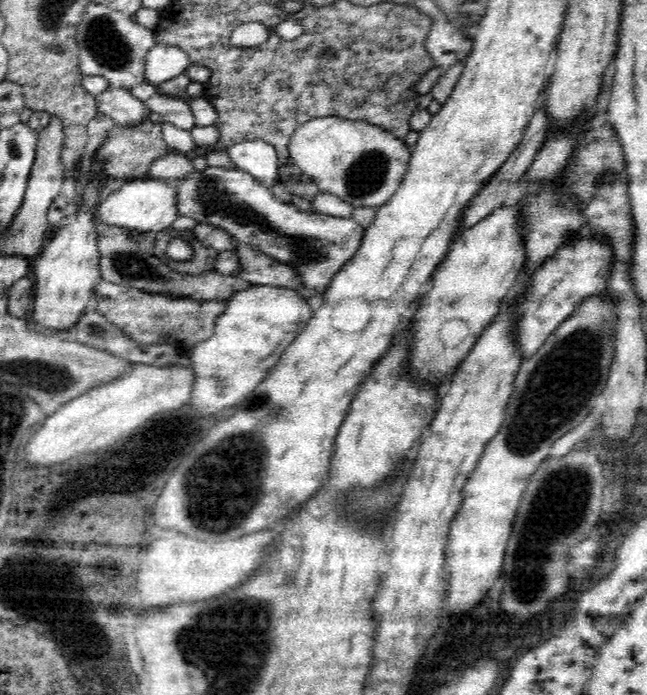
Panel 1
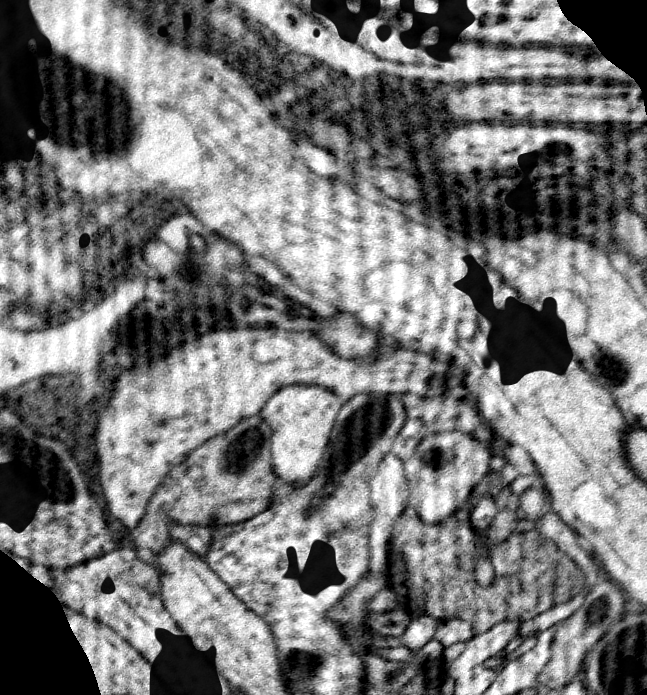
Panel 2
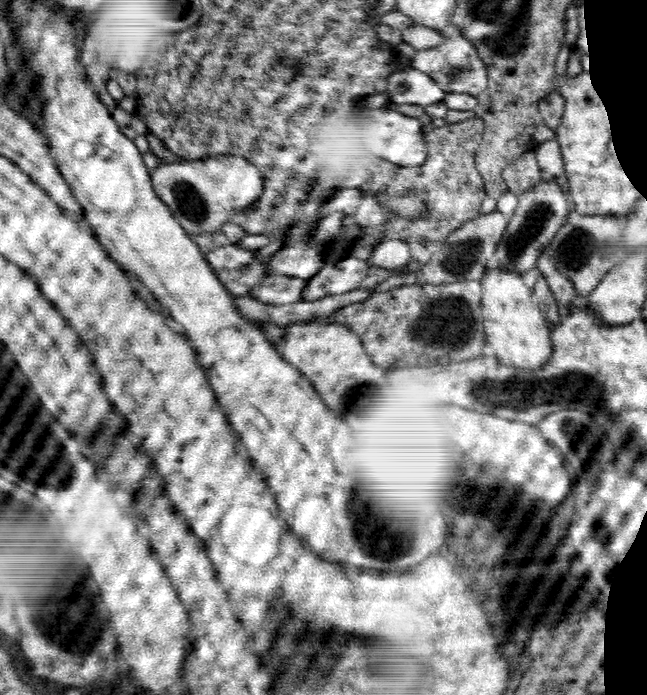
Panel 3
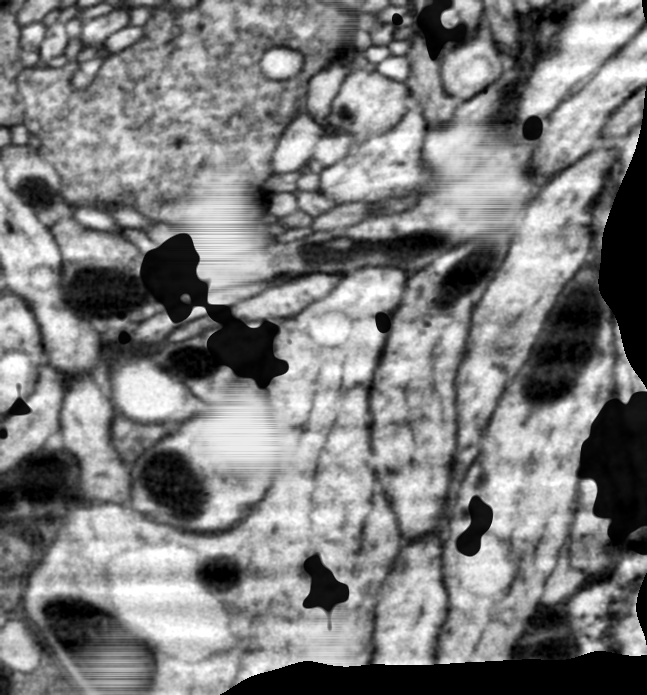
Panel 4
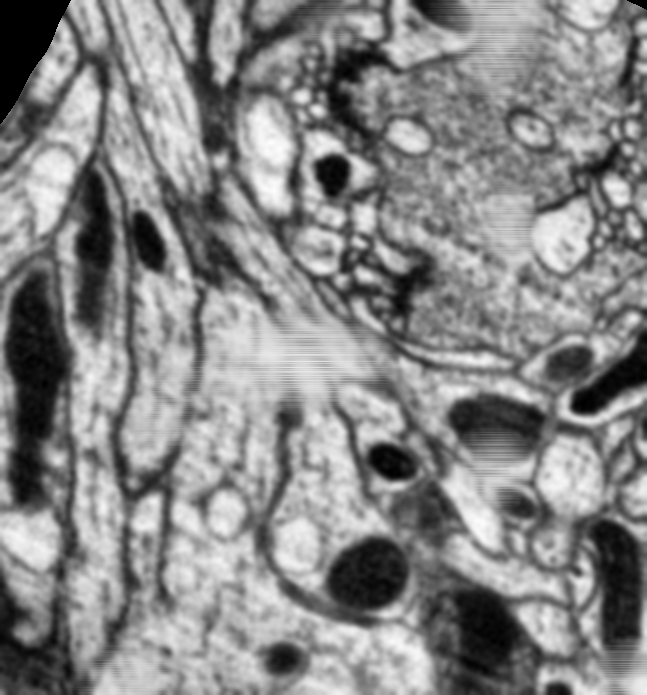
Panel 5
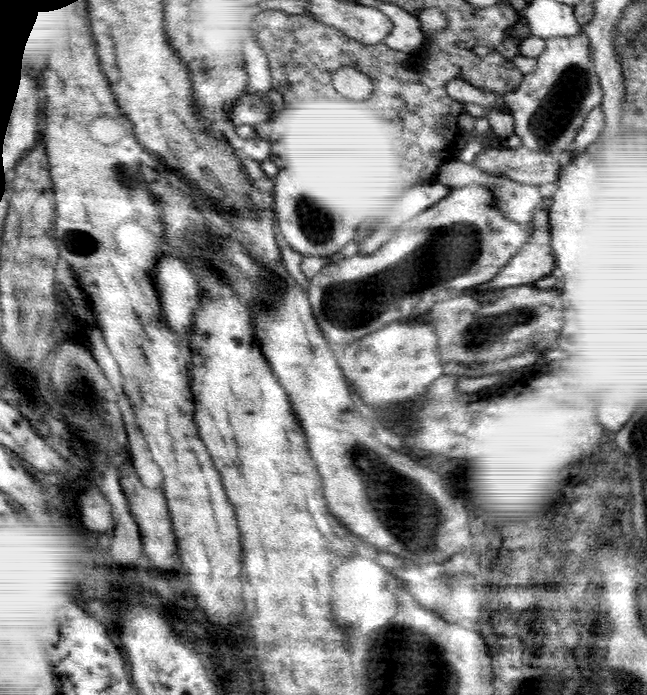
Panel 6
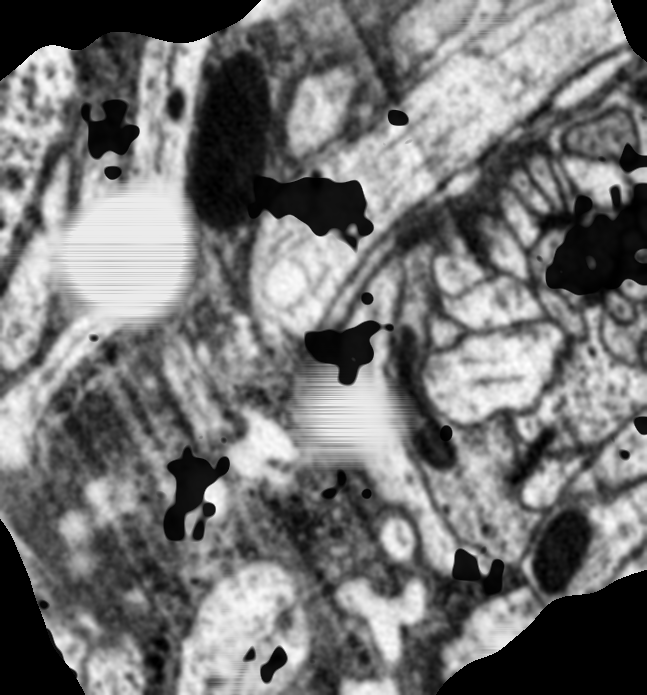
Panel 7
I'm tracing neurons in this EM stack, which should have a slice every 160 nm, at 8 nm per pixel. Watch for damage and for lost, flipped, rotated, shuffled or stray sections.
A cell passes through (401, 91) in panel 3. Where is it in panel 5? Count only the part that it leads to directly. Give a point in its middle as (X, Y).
(614, 186)

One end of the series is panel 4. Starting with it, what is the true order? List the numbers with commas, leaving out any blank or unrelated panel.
4, 5, 3, 1, 6, 2, 7

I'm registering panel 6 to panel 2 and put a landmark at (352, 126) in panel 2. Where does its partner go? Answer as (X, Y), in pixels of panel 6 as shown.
(179, 532)

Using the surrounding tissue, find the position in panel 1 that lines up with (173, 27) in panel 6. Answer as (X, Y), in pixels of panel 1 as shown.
(496, 8)

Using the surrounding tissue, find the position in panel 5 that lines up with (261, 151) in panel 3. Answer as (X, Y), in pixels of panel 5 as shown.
(448, 175)

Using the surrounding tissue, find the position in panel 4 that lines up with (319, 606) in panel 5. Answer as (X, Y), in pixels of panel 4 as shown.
(206, 518)

